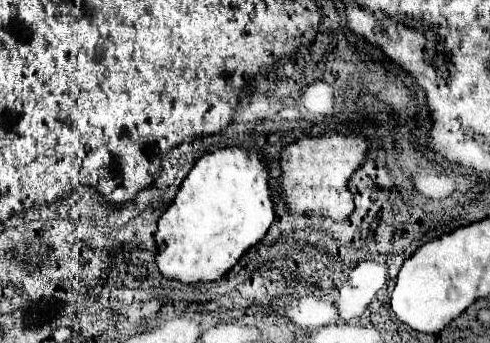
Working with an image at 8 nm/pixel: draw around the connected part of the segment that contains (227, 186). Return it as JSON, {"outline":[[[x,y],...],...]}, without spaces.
{"outline":[[[243,147],[215,149],[203,155],[185,181],[179,187],[169,209],[161,215],[157,223],[155,243],[157,243],[157,267],[169,279],[179,279],[183,283],[195,281],[215,281],[225,275],[241,255],[261,241],[275,219],[275,203],[269,187],[269,165],[263,153]]]}

